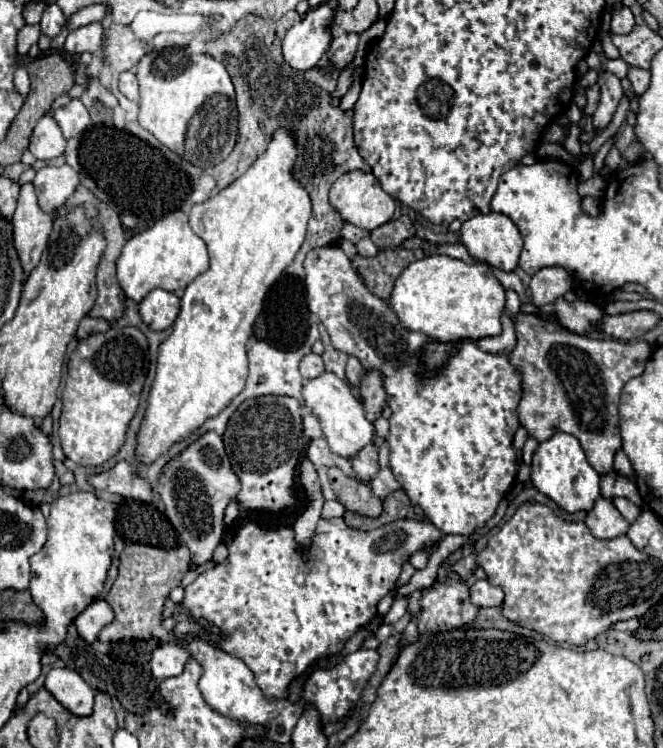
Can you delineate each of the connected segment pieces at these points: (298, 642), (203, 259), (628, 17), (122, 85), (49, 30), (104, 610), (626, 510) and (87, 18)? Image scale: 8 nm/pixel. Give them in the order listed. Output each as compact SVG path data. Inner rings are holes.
M321 518L319 524L317 524L317 536L313 536L309 548L307 548L307 550L299 550L297 544L295 544L295 540L293 540L293 528L291 528L291 524L281 524L281 526L279 526L279 522L271 522L271 524L265 524L265 526L263 526L263 524L259 524L259 522L247 522L247 524L243 524L243 526L239 528L239 532L235 534L233 542L229 544L229 556L227 556L225 564L221 562L221 564L217 564L213 570L207 570L207 572L199 574L197 580L185 588L185 598L183 598L181 606L189 608L189 614L187 614L187 616L183 616L183 614L177 614L177 616L175 616L177 626L175 626L173 632L177 632L177 636L185 636L187 632L199 632L199 630L203 630L203 628L197 624L197 618L199 618L199 616L207 618L211 624L215 624L215 626L221 628L221 634L217 636L219 642L221 642L221 650L225 650L225 652L229 652L229 654L241 658L241 660L251 668L251 672L255 674L255 680L257 680L259 688L265 692L265 696L271 698L271 700L287 698L287 686L289 686L289 682L295 678L295 674L301 676L301 674L303 674L309 666L313 666L317 660L321 660L321 658L325 658L325 656L329 656L329 654L337 654L337 652L343 648L345 640L349 640L363 624L367 624L367 622L377 614L377 602L379 602L381 598L385 598L385 596L395 588L403 564L405 564L415 552L425 550L425 548L435 548L435 546L439 546L439 542L441 542L443 538L445 538L445 534L441 534L431 522L419 522L419 520L407 520L407 518L403 518L403 520L393 520L393 522L385 524L385 526L375 528L375 530L369 530L369 532L349 528L349 526L343 522L343 518L331 518L331 520L323 520L323 518Z
M177 210L127 240L117 258L117 280L129 300L141 302L155 288L181 292L189 280L205 272L205 268L209 268L205 242L191 230L187 214Z
M627 6L623 8L617 8L611 12L611 34L629 34L635 26L635 20L633 20L633 14Z
M137 65L135 70L125 71L121 76L119 76L119 90L121 90L121 94L125 94L125 96L127 96L127 99L129 99L130 102L139 106L140 90L136 77L136 68Z
M49 4L41 16L39 26L41 26L41 34L55 38L61 32L61 28L65 26L65 16L63 16L61 8L57 4Z
M95 600L75 618L75 626L83 640L93 642L97 640L97 632L111 620L113 620L113 610L109 608L109 604L105 600Z
M615 498L613 504L615 504L615 508L621 512L621 516L623 516L627 522L633 522L633 520L639 516L639 506L635 506L633 502L629 502L627 498Z
M95 4L95 6L83 8L81 12L69 16L67 26L69 26L69 30L75 30L75 28L81 28L81 26L87 26L87 24L93 24L93 22L101 22L103 18L105 18L105 8Z

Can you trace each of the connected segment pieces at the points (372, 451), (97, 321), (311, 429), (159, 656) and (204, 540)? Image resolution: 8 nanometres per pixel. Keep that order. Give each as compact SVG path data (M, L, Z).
M373 444L373 448L365 448L365 452L355 456L351 464L361 480L371 480L377 472L377 444Z
M85 316L79 324L79 330L77 330L77 338L87 338L95 332L107 332L111 328L111 324L103 318L91 318L91 316Z
M307 414L303 418L303 434L305 434L305 438L323 438L323 430L321 430L317 416Z
M161 644L153 652L151 672L157 680L179 676L189 660L191 660L189 648L183 648L179 644Z
M205 432L181 454L171 458L161 470L157 492L165 504L167 518L191 550L193 564L209 562L223 536L223 512L239 492L237 476L233 476L221 436L217 432Z

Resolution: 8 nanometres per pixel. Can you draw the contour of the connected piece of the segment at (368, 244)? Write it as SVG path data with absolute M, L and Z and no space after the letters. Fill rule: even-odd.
M365 236L365 238L361 238L361 240L357 242L357 252L359 252L361 256L375 256L375 254L377 254L377 246L371 242L369 236Z

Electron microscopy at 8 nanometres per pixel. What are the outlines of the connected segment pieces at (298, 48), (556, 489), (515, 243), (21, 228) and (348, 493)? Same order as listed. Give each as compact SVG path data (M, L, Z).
M329 4L309 10L283 38L283 60L297 72L315 68L331 44L333 10Z
M555 432L553 438L539 444L531 464L531 482L541 494L551 498L559 508L563 508L569 514L589 512L595 500L601 496L599 474L587 462L587 456L579 440L565 432Z
M477 214L473 218L469 218L467 222L463 222L461 226L461 242L465 244L465 248L469 250L469 254L479 260L479 262L487 262L493 268L505 270L505 272L513 272L519 264L519 256L523 250L523 238L517 230L517 226L505 216L505 214Z
M33 184L21 186L17 210L13 216L13 246L21 262L23 282L29 278L31 270L37 268L41 260L41 254L47 246L47 238L51 234L51 222L53 216L41 212L37 204Z
M337 466L329 468L329 480L333 484L333 490L339 498L339 502L351 510L357 512L361 516L369 516L369 518L379 518L383 512L383 500L373 496L371 488L345 476Z

